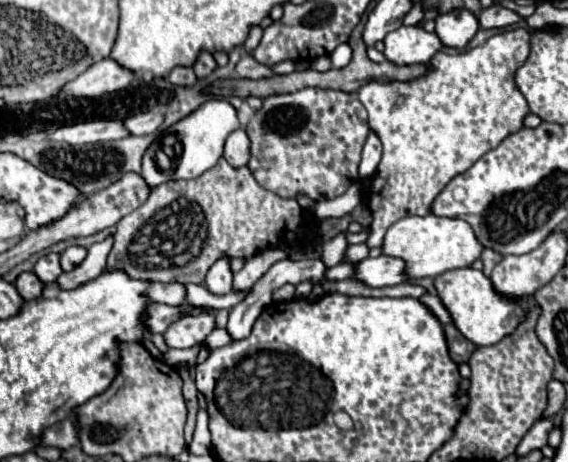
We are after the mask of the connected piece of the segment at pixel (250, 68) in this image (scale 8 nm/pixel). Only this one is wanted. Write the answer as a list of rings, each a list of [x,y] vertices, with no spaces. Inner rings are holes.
[[[245,56],[239,60],[239,64],[235,66],[235,72],[241,78],[251,78],[251,80],[259,80],[259,78],[271,78],[275,76],[275,72],[271,72],[271,66],[267,64],[259,64],[253,56]]]

